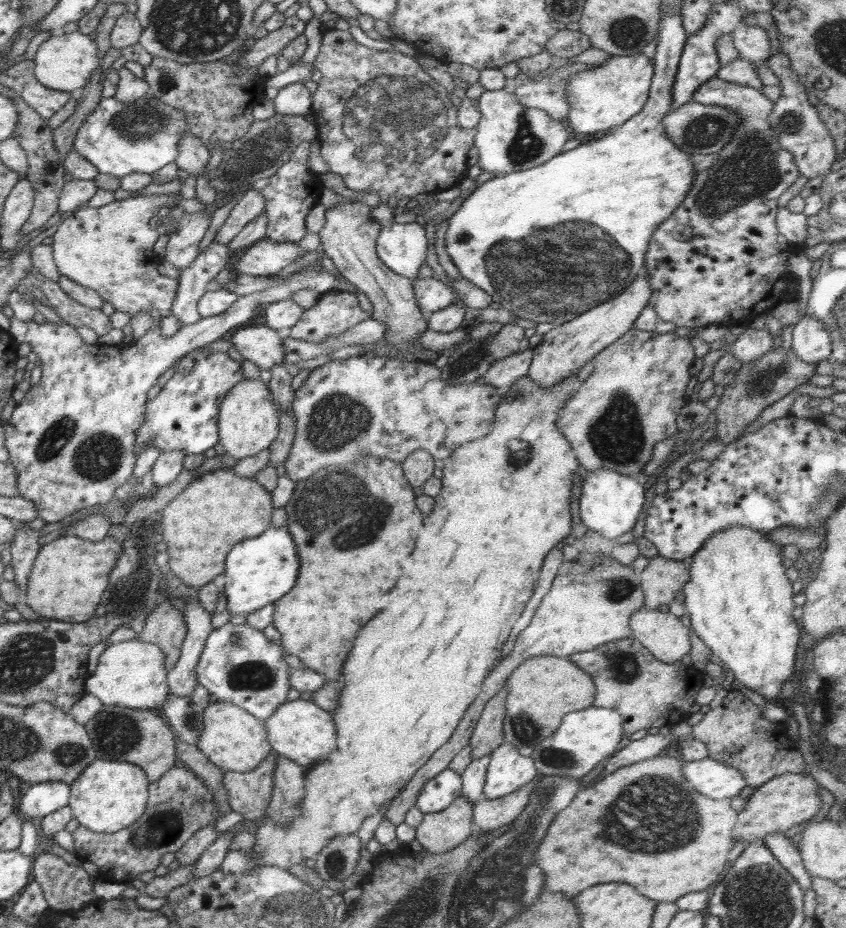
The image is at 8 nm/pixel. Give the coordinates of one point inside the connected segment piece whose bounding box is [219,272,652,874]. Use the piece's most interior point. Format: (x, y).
(415, 668)

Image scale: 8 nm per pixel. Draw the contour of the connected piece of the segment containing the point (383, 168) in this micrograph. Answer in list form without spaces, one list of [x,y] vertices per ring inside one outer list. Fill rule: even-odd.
[[[332,28],[322,31],[322,43],[320,52],[316,56],[313,66],[322,73],[322,79],[318,83],[316,92],[311,96],[311,113],[314,116],[314,123],[318,129],[317,140],[320,141],[320,154],[324,162],[328,165],[328,170],[334,174],[340,174],[346,187],[351,191],[371,191],[380,197],[382,204],[394,206],[394,198],[403,199],[406,197],[416,197],[422,193],[437,193],[448,190],[454,186],[460,186],[460,182],[468,175],[469,166],[468,150],[475,144],[475,134],[477,127],[467,129],[461,127],[457,121],[457,107],[452,105],[450,94],[446,88],[432,79],[426,71],[414,60],[413,57],[404,55],[400,51],[379,51],[368,48],[354,40],[349,31],[342,31]]]

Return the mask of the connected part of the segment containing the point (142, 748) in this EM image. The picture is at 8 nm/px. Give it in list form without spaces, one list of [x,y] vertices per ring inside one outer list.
[[[104,704],[102,710],[84,726],[98,758],[135,764],[145,772],[150,783],[158,780],[164,772],[178,764],[177,739],[169,725],[151,710]]]

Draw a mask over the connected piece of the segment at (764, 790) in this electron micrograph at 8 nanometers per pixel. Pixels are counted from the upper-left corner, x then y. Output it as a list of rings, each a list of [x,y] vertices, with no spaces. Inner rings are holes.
[[[784,773],[765,782],[755,789],[748,802],[744,802],[744,809],[737,812],[736,823],[732,834],[738,843],[751,843],[772,833],[785,833],[793,826],[806,824],[820,811],[822,802],[817,795],[819,784],[816,779],[804,773]]]

